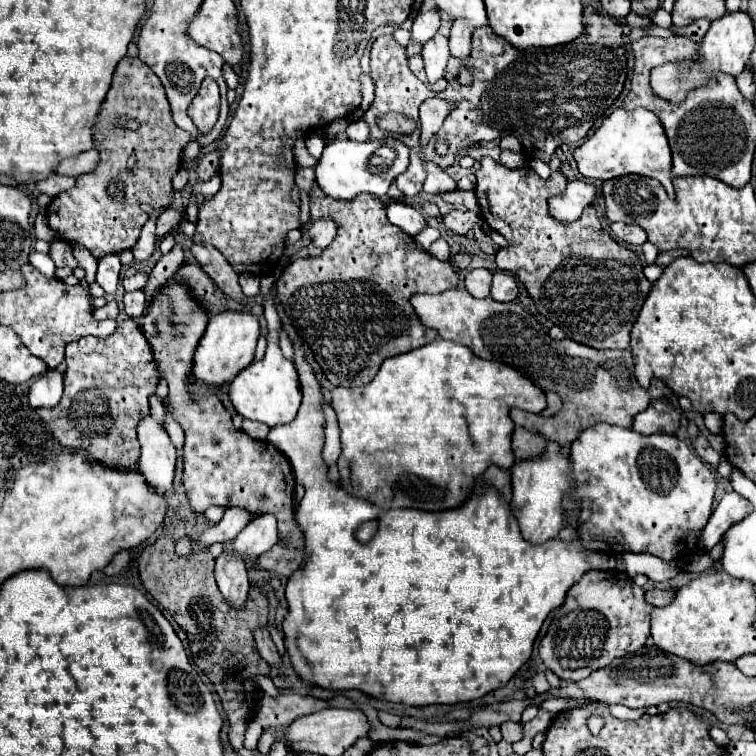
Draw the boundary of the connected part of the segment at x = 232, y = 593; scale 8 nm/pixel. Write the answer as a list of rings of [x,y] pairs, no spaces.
[[[224,552],[216,558],[216,582],[228,606],[242,610],[248,598],[250,584],[248,584],[244,560],[238,554]]]

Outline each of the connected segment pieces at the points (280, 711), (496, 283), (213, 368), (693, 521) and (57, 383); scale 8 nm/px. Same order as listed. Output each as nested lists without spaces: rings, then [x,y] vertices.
[[[260,692],[256,714],[248,724],[248,730],[244,736],[244,748],[254,750],[264,728],[270,728],[270,726],[288,728],[296,718],[318,712],[322,708],[326,708],[326,702],[312,696],[300,696],[294,692],[270,696],[266,692]]]
[[[496,270],[494,278],[492,278],[492,294],[494,300],[498,302],[512,302],[518,296],[518,284],[516,278],[510,272],[504,270]]]
[[[242,308],[242,310],[222,310],[220,314],[214,314],[196,350],[194,378],[210,386],[220,386],[224,382],[230,382],[234,374],[244,370],[244,366],[248,366],[254,360],[258,336],[260,336],[260,322],[252,312]]]
[[[596,422],[572,442],[570,458],[574,468],[574,491],[564,497],[562,507],[566,515],[571,515],[578,505],[581,507],[576,518],[566,519],[565,527],[558,535],[561,540],[569,542],[580,538],[584,548],[596,552],[600,550],[610,556],[624,552],[648,552],[660,556],[662,560],[674,560],[684,552],[696,550],[700,532],[710,518],[716,478],[714,472],[692,454],[686,442],[674,434],[644,436],[630,428]]]
[[[48,370],[40,376],[28,392],[28,400],[32,408],[54,408],[62,398],[62,374],[56,370]]]

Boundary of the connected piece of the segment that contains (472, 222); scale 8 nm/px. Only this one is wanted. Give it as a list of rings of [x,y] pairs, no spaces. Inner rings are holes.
[[[450,210],[448,214],[442,216],[442,222],[456,234],[466,234],[472,230],[476,224],[480,224],[480,218],[474,212],[468,210]]]

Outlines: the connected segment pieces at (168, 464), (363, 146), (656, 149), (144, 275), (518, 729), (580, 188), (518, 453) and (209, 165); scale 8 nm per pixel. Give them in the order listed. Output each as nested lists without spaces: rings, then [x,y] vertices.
[[[150,416],[138,424],[138,440],[140,440],[140,458],[136,464],[136,472],[140,472],[146,484],[166,496],[172,492],[174,480],[174,464],[176,464],[176,448],[172,446],[166,430],[158,426]]]
[[[338,136],[334,142],[328,142],[322,158],[316,166],[316,182],[324,190],[326,196],[350,200],[356,194],[368,192],[378,198],[386,196],[392,180],[402,174],[410,164],[410,148],[398,138],[382,138],[382,140],[366,140],[354,142],[348,136]]]
[[[616,108],[600,124],[600,128],[596,128],[592,138],[588,138],[574,152],[574,158],[578,164],[578,172],[586,178],[612,180],[624,174],[640,174],[640,176],[656,178],[666,188],[668,196],[674,198],[670,146],[668,146],[668,140],[666,140],[666,134],[658,116],[646,108],[636,108],[636,110]]]
[[[138,270],[136,274],[132,274],[132,276],[124,278],[124,280],[122,280],[122,284],[124,284],[124,288],[126,288],[126,290],[142,290],[142,288],[146,288],[148,278],[150,278],[150,274],[148,274],[148,272]]]
[[[504,722],[500,726],[502,730],[502,738],[506,742],[518,742],[522,738],[522,724],[516,724],[516,722]]]
[[[570,180],[566,190],[558,196],[552,196],[548,200],[550,214],[556,216],[556,220],[572,222],[580,218],[584,206],[592,204],[596,198],[596,186],[582,182],[582,180]]]
[[[522,426],[514,428],[512,452],[514,452],[516,460],[526,460],[530,456],[538,456],[538,454],[542,454],[544,446],[546,446],[546,438],[540,436],[538,432],[526,430]]]
[[[214,152],[204,154],[200,158],[200,164],[198,164],[198,178],[208,180],[216,170],[218,170],[218,156]]]

